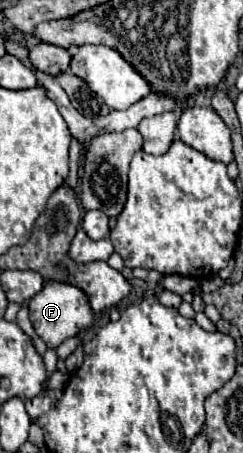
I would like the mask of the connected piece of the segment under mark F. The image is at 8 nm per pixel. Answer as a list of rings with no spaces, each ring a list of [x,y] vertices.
[[[49,282],[39,294],[35,294],[35,298],[29,300],[29,320],[35,332],[45,340],[47,348],[57,350],[63,340],[75,336],[81,328],[91,326],[93,312],[87,302],[87,296],[79,288],[59,282]]]

